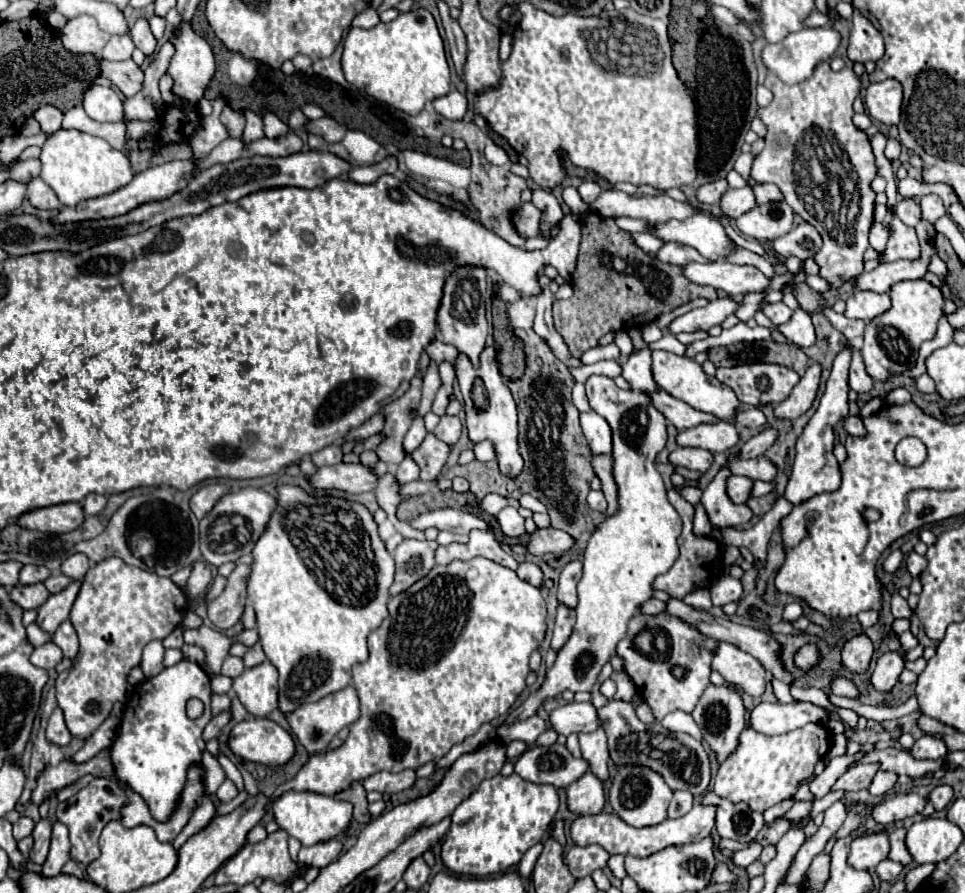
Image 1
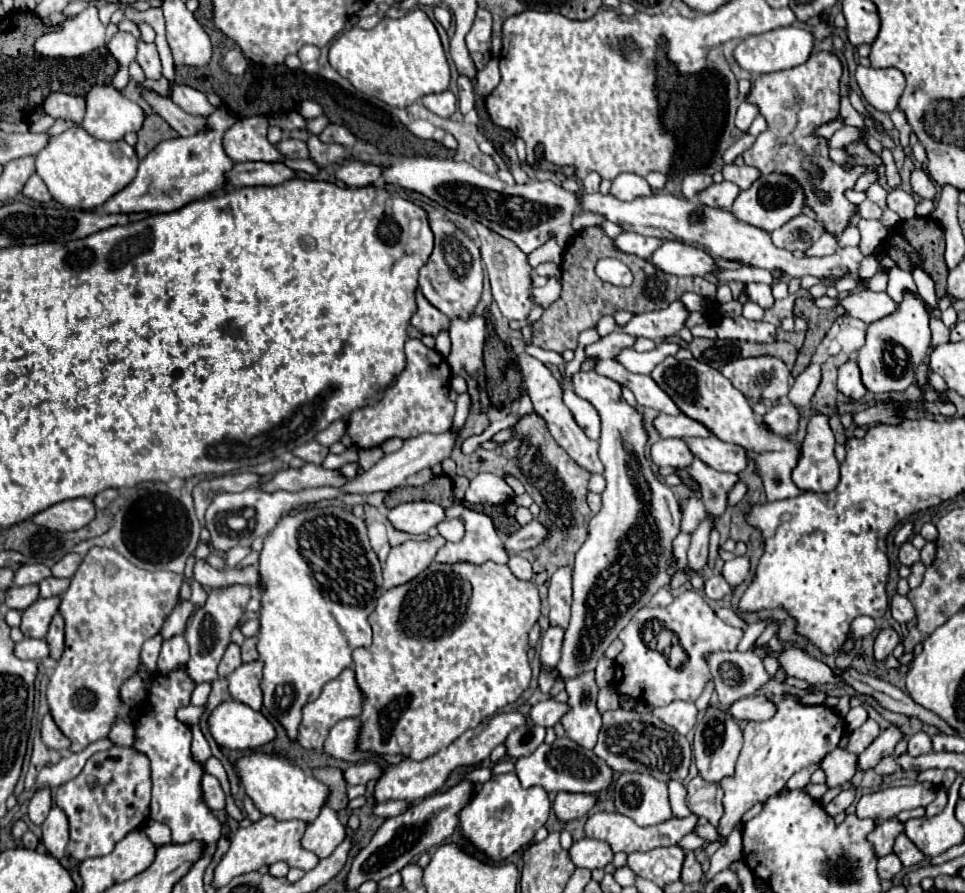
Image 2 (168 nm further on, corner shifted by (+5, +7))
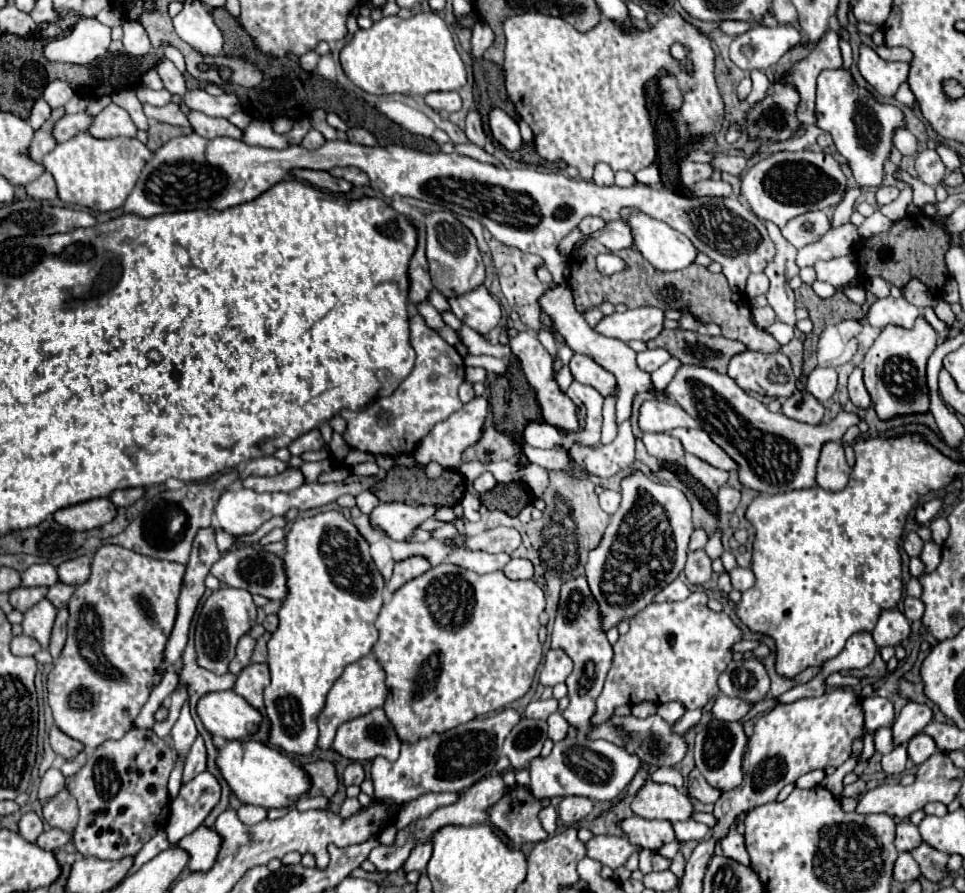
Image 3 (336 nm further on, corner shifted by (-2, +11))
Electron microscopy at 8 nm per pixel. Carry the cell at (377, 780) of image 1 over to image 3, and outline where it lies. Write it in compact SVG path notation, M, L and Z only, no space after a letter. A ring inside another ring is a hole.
M349 763L347 769L343 771L343 783L349 787L349 785L361 785L361 781L365 779L365 773L363 773L363 767L361 763Z

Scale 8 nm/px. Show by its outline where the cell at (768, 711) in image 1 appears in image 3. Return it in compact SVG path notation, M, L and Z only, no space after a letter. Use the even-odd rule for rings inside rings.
M721 693L711 707L711 715L721 721L739 721L751 707L753 705L747 705L747 701L739 701L737 697L727 697Z

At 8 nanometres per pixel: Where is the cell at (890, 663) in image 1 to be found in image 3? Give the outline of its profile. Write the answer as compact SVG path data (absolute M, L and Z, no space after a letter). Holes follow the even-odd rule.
M885 609L881 611L879 621L873 629L873 639L877 647L885 647L885 645L895 647L903 639L907 639L909 633L911 633L911 625L907 617L899 609Z

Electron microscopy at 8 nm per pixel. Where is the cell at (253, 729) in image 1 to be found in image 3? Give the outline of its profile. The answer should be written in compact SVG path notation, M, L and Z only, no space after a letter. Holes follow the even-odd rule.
M233 689L205 693L197 701L197 715L211 735L223 739L243 739L261 723L259 711L251 709Z

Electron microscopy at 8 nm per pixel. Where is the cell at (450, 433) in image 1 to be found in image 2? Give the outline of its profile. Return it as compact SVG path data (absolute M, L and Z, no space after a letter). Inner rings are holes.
M420 339L406 341L406 369L400 373L396 383L386 389L386 395L376 405L358 409L348 417L348 435L360 447L382 445L390 437L410 439L424 431L428 433L446 433L452 425L456 403L448 399L448 381L450 369L446 359L422 345Z

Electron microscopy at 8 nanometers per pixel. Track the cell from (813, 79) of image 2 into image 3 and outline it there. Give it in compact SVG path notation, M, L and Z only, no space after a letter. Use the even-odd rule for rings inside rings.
M829 29L821 41L815 45L815 49L801 61L797 61L791 69L785 81L789 85L795 85L795 89L801 95L799 105L799 121L813 125L815 123L815 81L817 75L823 69L837 69L843 65L841 49L839 49L839 35Z

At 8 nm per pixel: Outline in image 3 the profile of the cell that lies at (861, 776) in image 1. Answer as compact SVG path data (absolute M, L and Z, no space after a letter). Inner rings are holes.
M909 701L899 717L893 723L893 741L895 745L907 743L911 737L915 737L929 721L933 719L933 711L927 705Z

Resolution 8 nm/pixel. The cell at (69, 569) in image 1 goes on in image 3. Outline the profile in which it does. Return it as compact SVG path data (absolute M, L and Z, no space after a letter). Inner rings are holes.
M77 557L59 565L59 581L67 585L81 585L89 579L91 557Z

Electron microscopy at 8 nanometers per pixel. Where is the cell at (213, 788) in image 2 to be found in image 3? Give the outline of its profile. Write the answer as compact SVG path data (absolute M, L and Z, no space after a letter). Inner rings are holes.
M199 773L193 781L181 787L179 795L171 803L171 813L165 825L165 833L171 845L177 845L187 833L193 833L209 811L219 803L221 787L211 773Z

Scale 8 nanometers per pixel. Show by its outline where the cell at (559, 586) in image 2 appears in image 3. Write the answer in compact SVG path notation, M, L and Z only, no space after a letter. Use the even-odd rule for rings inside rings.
M585 577L571 579L561 589L561 601L559 601L559 609L557 609L557 617L555 617L553 633L551 633L551 649L563 649L565 655L573 661L573 671L567 677L569 707L563 711L563 717L571 725L575 725L579 729L579 733L587 735L593 729L589 719L591 719L591 713L595 711L595 699L599 697L599 693L603 689L603 681L611 667L613 647L609 645L609 641L601 629L599 603L595 601Z

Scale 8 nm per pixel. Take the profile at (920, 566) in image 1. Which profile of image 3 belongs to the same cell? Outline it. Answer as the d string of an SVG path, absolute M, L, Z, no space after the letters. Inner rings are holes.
M909 533L905 537L905 543L903 543L903 549L909 553L909 557L919 557L921 555L921 549L923 549L923 541L917 533Z

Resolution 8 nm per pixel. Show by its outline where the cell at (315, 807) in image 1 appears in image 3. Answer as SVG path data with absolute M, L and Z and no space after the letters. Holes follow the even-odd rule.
M227 741L217 747L217 769L223 779L229 783L231 791L237 795L241 803L259 805L265 809L287 807L293 805L299 795L307 793L307 777L303 777L303 769L295 765L287 755L279 749L273 749L259 741Z

